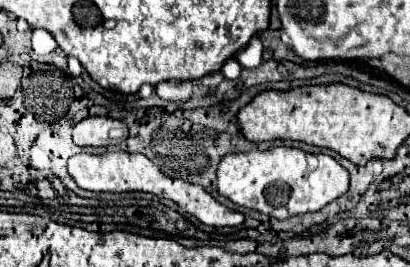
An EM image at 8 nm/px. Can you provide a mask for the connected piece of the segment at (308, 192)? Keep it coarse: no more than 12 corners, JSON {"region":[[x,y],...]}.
{"region":[[230,153],[218,191],[276,219],[348,191],[330,155]]}

